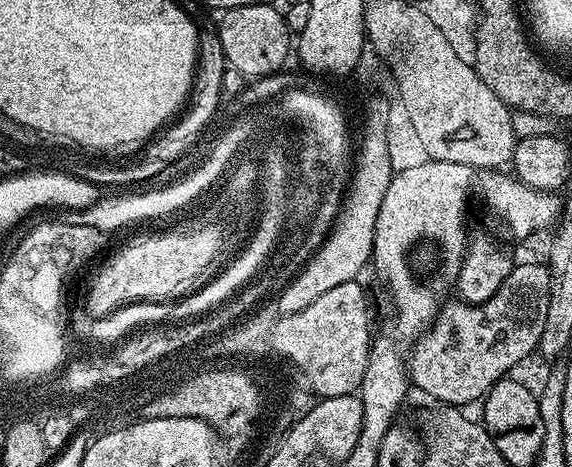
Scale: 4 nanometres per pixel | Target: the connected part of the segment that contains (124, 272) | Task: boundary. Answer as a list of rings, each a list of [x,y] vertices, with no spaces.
[[[201,226],[192,239],[166,239],[161,233],[132,239],[120,247],[100,267],[88,291],[87,314],[104,316],[130,303],[171,303],[181,300],[201,282],[200,274],[216,259],[225,246],[226,235],[215,226]]]

